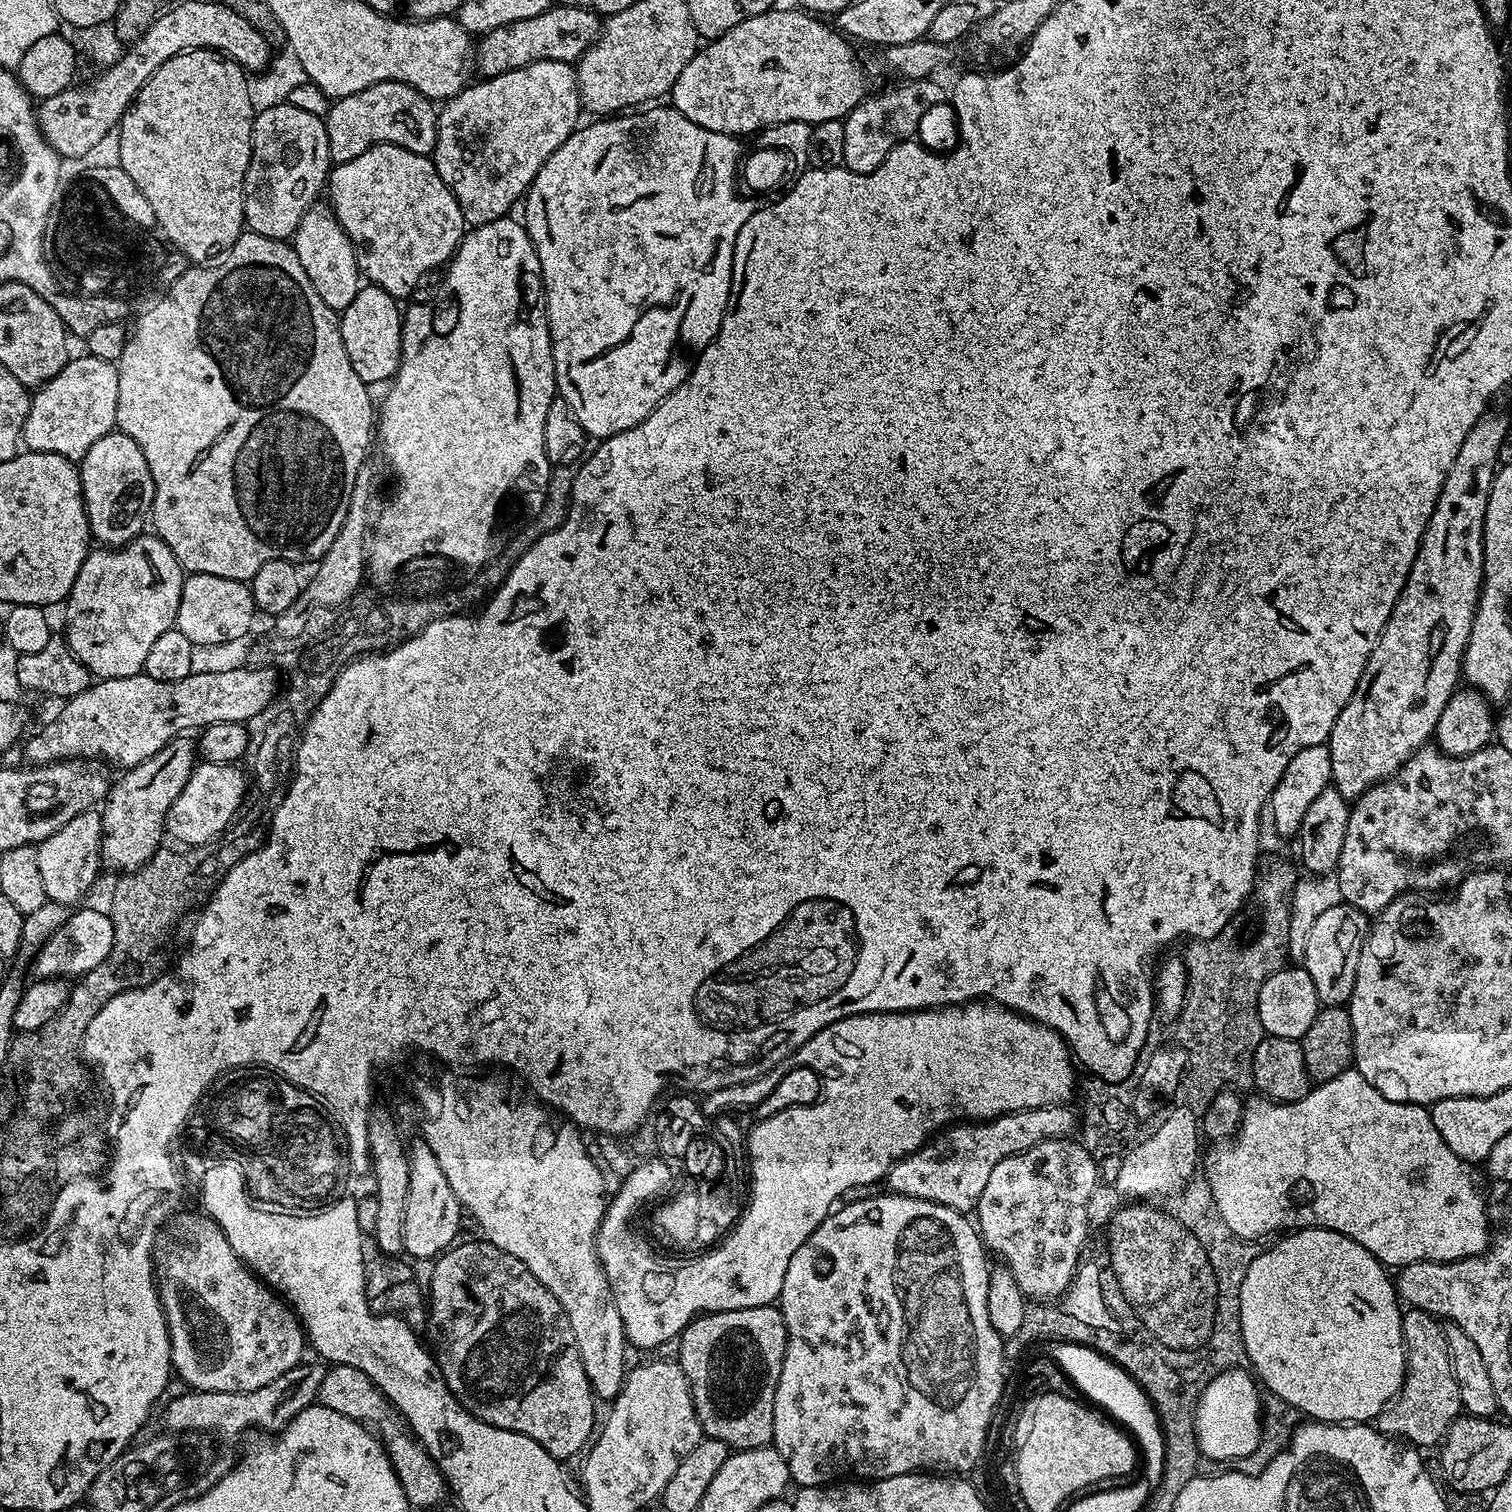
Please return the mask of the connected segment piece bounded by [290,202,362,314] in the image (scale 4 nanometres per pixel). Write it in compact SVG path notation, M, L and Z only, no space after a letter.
M311 204L290 243L296 249L298 262L302 262L302 270L306 270L306 278L310 278L314 290L318 290L318 298L322 298L326 306L339 314L346 306L350 306L350 302L354 302L354 294L362 287L360 267L350 238L346 230L342 230L331 204Z

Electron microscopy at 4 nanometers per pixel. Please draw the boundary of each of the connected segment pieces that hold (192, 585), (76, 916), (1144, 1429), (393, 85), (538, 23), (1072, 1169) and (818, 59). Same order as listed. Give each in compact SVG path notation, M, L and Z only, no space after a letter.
M194 572L184 577L174 626L186 634L186 638L190 638L193 646L228 644L247 634L252 624L252 615L257 615L257 612L256 604L252 601L252 589L245 581Z
M80 906L69 915L68 920L41 948L34 961L36 976L41 980L53 978L83 978L88 972L101 967L114 946L114 926L107 911L99 912L96 908Z
M1056 1340L1050 1351L1048 1351L1049 1357L1053 1362L1057 1363L1058 1367L1063 1371L1066 1377L1075 1389L1081 1394L1081 1392L1088 1396L1086 1397L1093 1405L1106 1408L1108 1413L1119 1425L1122 1425L1132 1436L1139 1448L1142 1457L1142 1468L1144 1464L1145 1477L1151 1480L1153 1485L1157 1485L1161 1482L1161 1476L1163 1476L1163 1462L1165 1460L1165 1442L1162 1429L1160 1427L1160 1420L1158 1414L1153 1407L1148 1395L1145 1394L1140 1384L1133 1379L1131 1373L1122 1368L1120 1365L1113 1363L1111 1359L1102 1355L1096 1349L1089 1347L1085 1344L1075 1344L1072 1341Z
M378 82L358 94L333 99L328 115L323 117L326 138L333 165L350 162L358 154L366 154L370 146L393 144L414 154L431 157L436 151L436 122L438 108L414 86L402 82Z
M567 2L561 3L561 8L549 6L538 18L522 18L522 22L510 22L483 33L474 48L475 71L477 68L479 75L487 78L530 66L530 62L557 60L572 64L600 36L601 27L601 17L589 8L575 8Z
M1072 1138L1043 1140L1030 1150L1002 1158L990 1173L986 1187L982 1189L982 1198L978 1198L976 1203L974 1220L985 1249L1000 1255L999 1259L1007 1264L1010 1274L1014 1274L1029 1301L1052 1302L1064 1295L1072 1263L1076 1259L1076 1248L1084 1237L1084 1203L1097 1177L1098 1167L1094 1158L1082 1143Z
M774 6L768 12L738 22L738 26L726 30L717 40L707 41L686 62L682 74L678 74L678 82L674 82L670 93L671 107L705 130L737 138L745 138L751 132L759 134L782 122L813 125L848 116L870 92L853 45L831 23L823 24L820 21L823 19L793 8Z

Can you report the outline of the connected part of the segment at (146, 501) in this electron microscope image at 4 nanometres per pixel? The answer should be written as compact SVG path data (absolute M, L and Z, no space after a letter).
M122 431L108 432L102 438L98 438L98 442L94 442L94 446L90 446L90 450L86 450L78 467L91 539L100 546L119 546L129 544L135 536L141 535L152 515L154 478L150 478L150 466L146 462L146 454L142 454L142 448L138 446L138 442L134 442L134 438L130 438Z

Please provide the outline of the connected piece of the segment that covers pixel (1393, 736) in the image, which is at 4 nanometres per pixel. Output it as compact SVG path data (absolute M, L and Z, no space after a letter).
M1486 414L1472 427L1470 434L1466 434L1466 442L1462 442L1462 450L1458 450L1458 458L1454 458L1454 466L1450 466L1450 470L1446 474L1446 482L1442 486L1442 494L1438 494L1438 502L1434 506L1434 514L1430 514L1430 522L1426 526L1424 537L1420 540L1418 554L1414 558L1412 569L1406 578L1404 588L1400 592L1398 602L1382 630L1380 641L1374 646L1374 650L1362 670L1362 678L1358 678L1358 686L1354 690L1350 702L1346 702L1342 714L1338 714L1338 722L1334 722L1334 730L1328 735L1326 743L1330 754L1330 766L1332 767L1332 784L1350 802L1355 801L1356 797L1361 796L1373 784L1378 784L1380 781L1387 780L1389 776L1394 775L1419 748L1425 747L1433 739L1433 732L1435 727L1438 726L1442 710L1446 708L1452 693L1457 690L1458 685L1461 683L1464 651L1468 645L1470 630L1474 622L1474 614L1476 613L1476 603L1480 597L1480 584L1484 580L1484 519L1486 518L1486 502L1490 502L1490 490L1498 471L1498 465L1502 460L1500 447L1503 446L1504 439L1508 436L1507 418L1492 415Z

